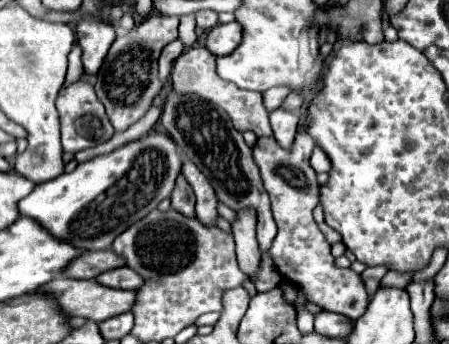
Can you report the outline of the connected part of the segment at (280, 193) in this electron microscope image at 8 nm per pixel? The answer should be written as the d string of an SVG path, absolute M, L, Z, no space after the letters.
M308 133L296 135L290 153L284 153L284 149L280 149L272 137L260 137L254 145L254 161L260 167L264 187L272 201L274 221L278 225L278 235L270 247L270 253L280 275L296 283L306 293L308 301L320 305L324 311L340 313L356 321L368 307L366 287L358 273L334 265L330 243L324 239L312 215L314 207L320 203L320 183L310 165L314 145L316 143Z

